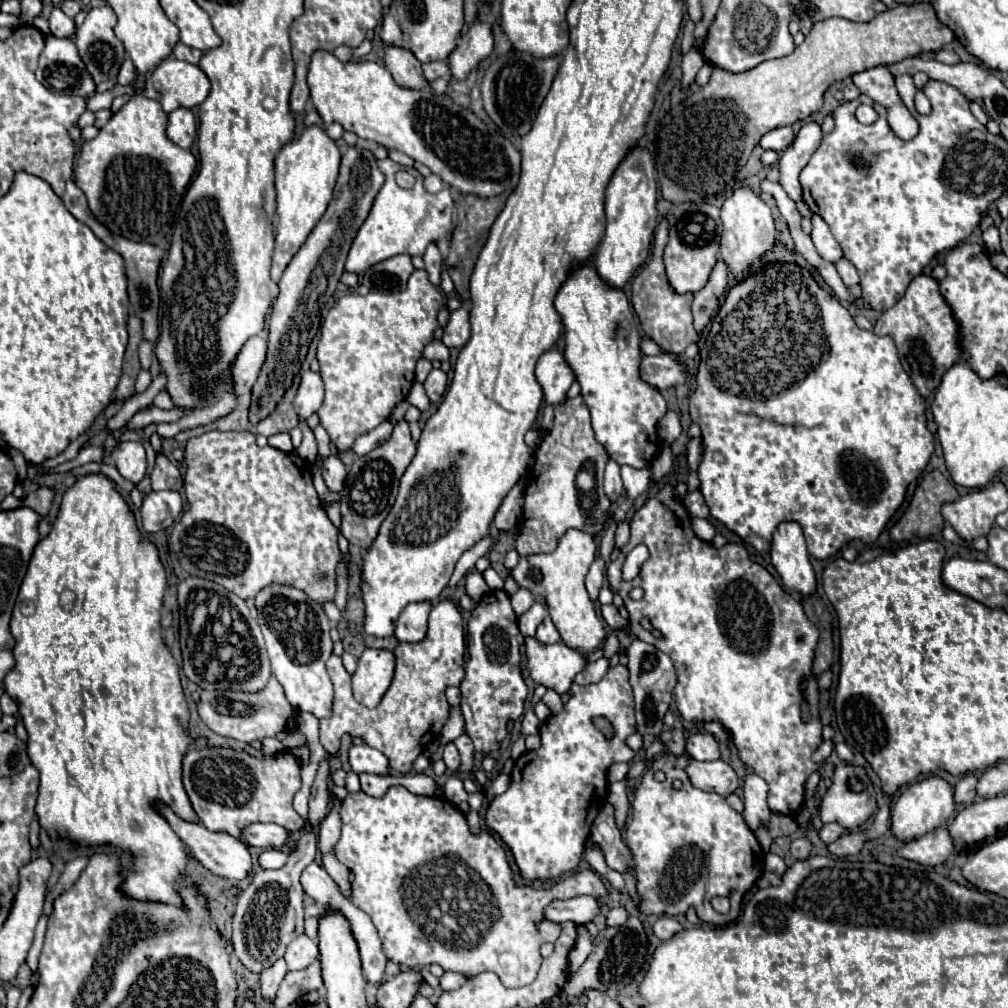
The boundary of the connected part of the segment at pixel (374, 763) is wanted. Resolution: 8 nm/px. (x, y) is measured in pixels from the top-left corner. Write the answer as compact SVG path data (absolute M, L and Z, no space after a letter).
M360 744L360 746L350 746L348 750L350 754L350 766L356 774L368 772L368 774L388 774L390 766L388 760L382 752L378 752L376 748L370 748L368 744Z

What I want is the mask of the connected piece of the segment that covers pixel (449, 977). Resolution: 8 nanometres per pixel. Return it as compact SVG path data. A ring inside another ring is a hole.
M444 972L444 976L440 978L440 986L442 990L458 990L468 978L464 974L456 974L456 972Z

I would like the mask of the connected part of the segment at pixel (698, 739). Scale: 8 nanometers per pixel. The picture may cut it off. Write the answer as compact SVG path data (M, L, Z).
M706 734L690 736L688 742L686 742L686 752L694 760L718 760L720 758L718 742L712 736L706 736Z

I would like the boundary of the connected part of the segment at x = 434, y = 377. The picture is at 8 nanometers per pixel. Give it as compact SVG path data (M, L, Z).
M432 370L424 382L424 390L432 402L438 402L444 396L446 386L448 386L448 378L442 370Z

